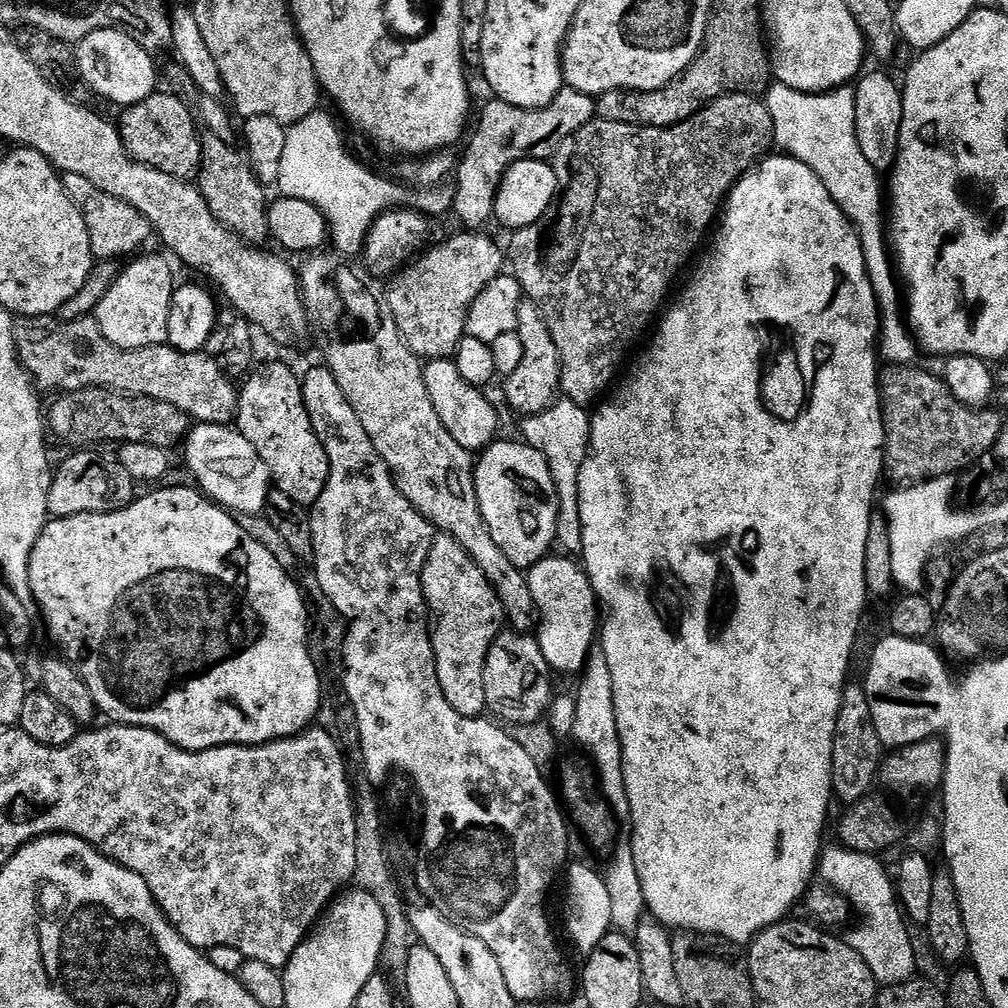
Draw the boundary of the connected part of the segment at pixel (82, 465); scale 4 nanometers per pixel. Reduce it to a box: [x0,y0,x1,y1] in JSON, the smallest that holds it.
[48,450,137,517]

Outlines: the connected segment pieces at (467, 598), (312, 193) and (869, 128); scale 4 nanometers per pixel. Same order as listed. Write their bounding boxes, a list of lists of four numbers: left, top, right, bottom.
[[420,534,502,717],[276,110,445,258],[854,72,904,174]]

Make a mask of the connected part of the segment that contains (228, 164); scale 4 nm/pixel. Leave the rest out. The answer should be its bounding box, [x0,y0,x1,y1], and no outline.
[198,135,272,246]

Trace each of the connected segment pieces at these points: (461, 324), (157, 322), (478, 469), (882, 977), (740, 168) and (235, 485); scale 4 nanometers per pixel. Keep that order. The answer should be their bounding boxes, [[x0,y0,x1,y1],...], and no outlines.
[[386,230,506,362],[94,256,174,350],[474,439,558,570],[818,842,916,985],[506,93,775,406],[183,423,273,518]]

